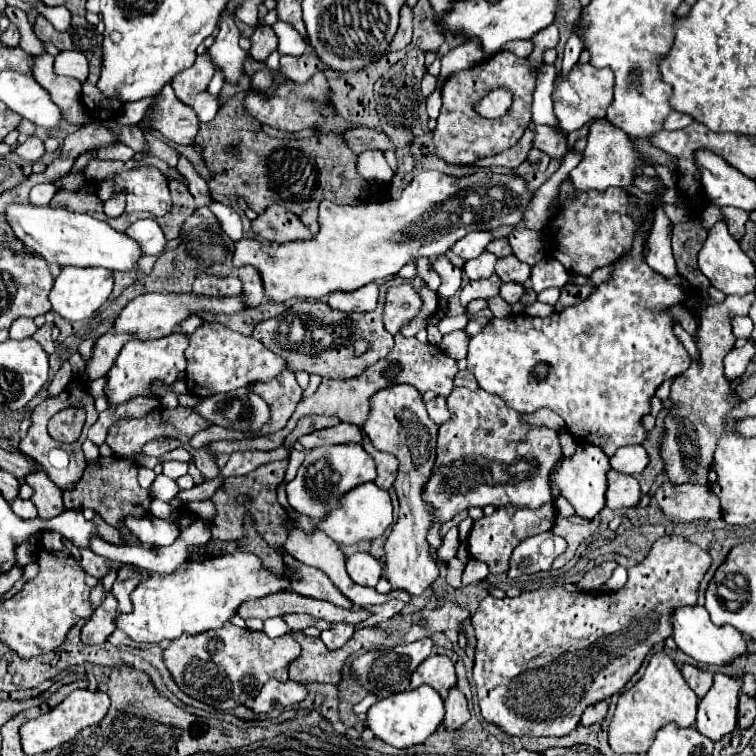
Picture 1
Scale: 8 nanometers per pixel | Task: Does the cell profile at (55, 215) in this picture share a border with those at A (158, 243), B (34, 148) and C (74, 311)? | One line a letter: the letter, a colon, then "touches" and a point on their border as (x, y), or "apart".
A: touches (136, 241)
B: apart
C: touches (91, 266)

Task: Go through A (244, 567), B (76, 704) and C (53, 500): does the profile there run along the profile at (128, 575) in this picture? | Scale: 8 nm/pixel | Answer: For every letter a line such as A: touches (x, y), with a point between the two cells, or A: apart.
A: touches (130, 599)
B: apart
C: apart

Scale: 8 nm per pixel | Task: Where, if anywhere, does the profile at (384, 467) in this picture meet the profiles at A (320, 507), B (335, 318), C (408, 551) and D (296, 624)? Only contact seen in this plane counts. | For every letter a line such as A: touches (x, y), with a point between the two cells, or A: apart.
A: touches (372, 459)
B: apart
C: touches (385, 452)
D: apart

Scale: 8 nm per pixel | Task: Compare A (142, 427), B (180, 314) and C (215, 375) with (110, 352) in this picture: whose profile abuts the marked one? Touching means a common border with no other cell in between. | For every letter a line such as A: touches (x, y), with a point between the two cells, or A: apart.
A: apart
B: touches (122, 333)
C: apart

